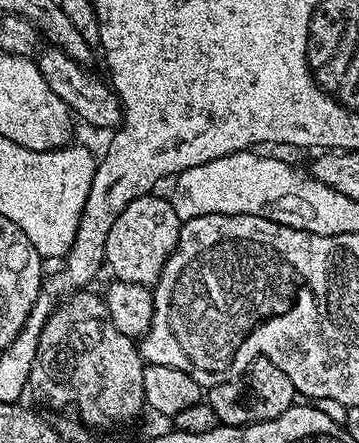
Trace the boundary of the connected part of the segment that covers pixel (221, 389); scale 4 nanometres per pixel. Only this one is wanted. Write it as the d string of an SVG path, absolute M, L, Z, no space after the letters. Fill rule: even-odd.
M261 359L246 367L242 375L211 386L206 393L206 404L214 411L219 424L246 426L278 419L282 411L292 408L297 397L294 383L290 383L290 375L274 367L274 363Z

